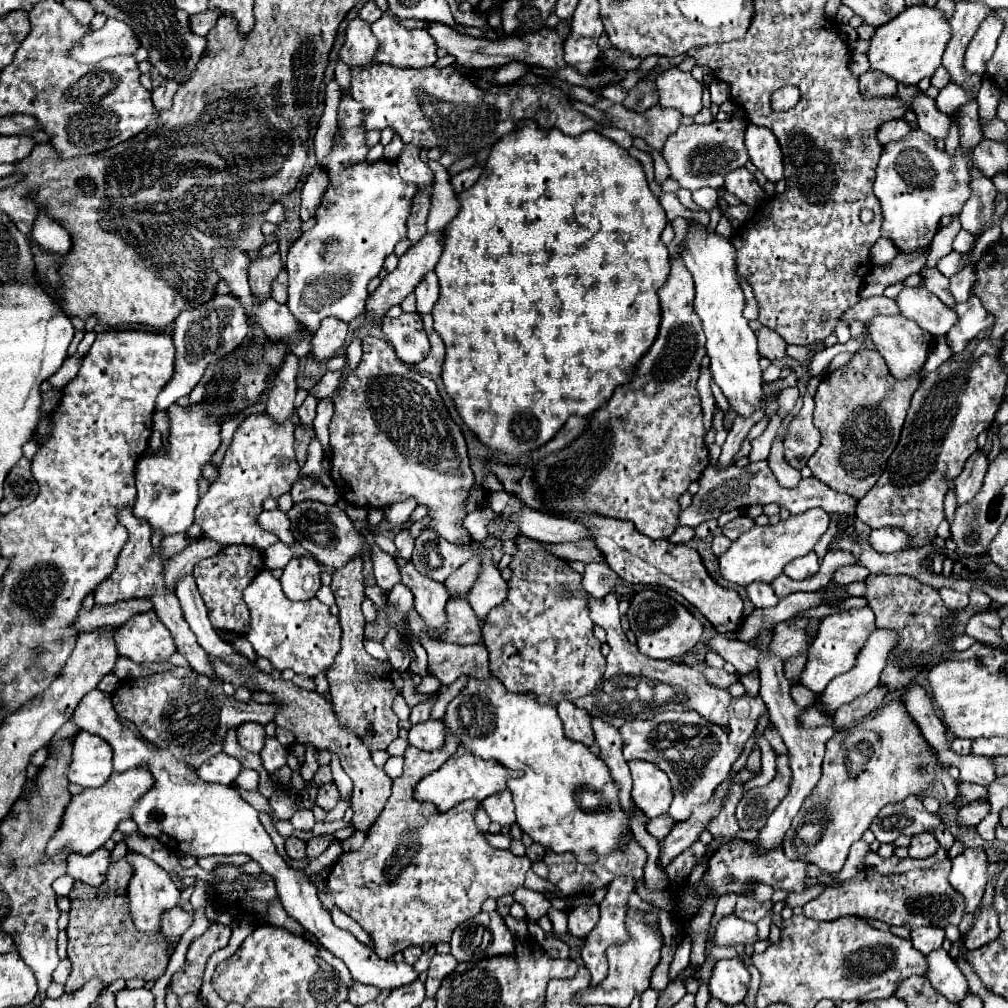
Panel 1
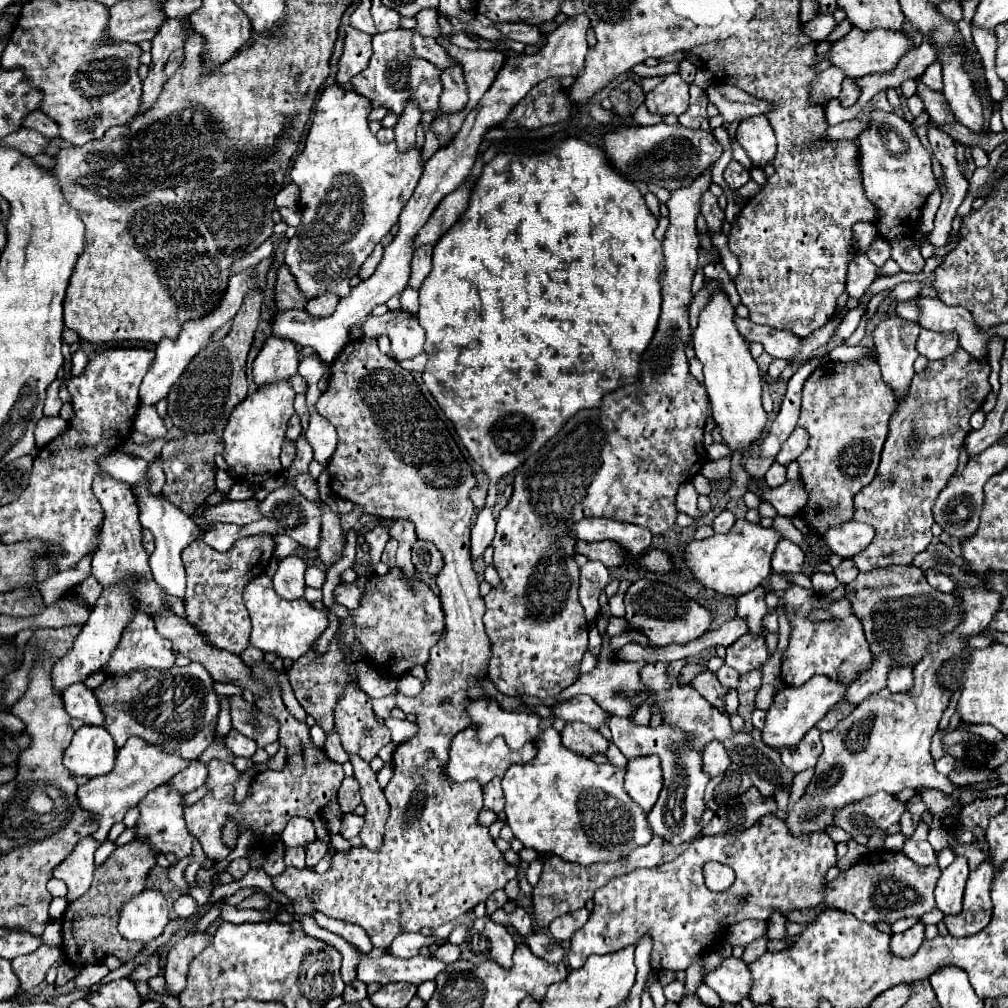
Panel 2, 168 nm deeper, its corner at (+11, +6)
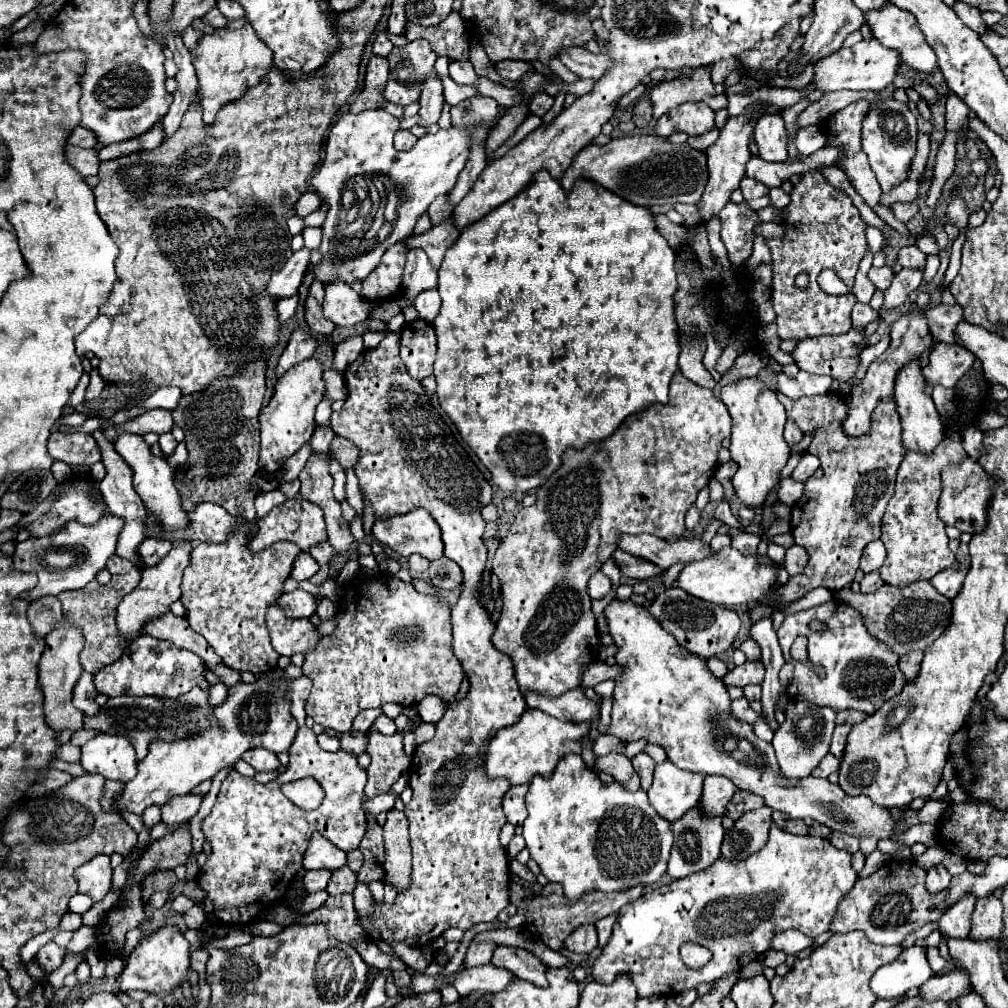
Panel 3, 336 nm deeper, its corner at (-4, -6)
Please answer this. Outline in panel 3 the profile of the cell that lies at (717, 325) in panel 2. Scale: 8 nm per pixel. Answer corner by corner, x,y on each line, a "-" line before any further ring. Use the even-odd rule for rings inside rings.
743,378
735,384
721,388
721,402
727,406
733,426
731,426
731,458
737,462
739,470
733,476
735,496
747,508
765,506
767,496
781,482
781,470
791,456
789,444
783,440
785,428
785,408
779,404
777,394
763,386
757,378

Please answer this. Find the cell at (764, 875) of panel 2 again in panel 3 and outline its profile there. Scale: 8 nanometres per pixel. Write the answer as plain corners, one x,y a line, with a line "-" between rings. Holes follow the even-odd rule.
777,824
771,826
767,844
745,860
715,860
711,868
699,874
691,874
681,880
673,880
667,886
649,890
629,906
623,906
613,928
609,944
593,964
591,976
595,982
611,984
617,976
627,974
633,978
637,994
647,996
677,996
695,988
701,982
713,982
727,974
739,972
743,966
755,962
763,952
771,950
771,938
785,930
801,930
805,936
819,936
829,930
839,900
853,888
857,874
851,866
851,854
837,850
827,838
795,836
783,832
-
685,942
697,942
711,950
711,960
701,970
693,970
679,960
679,948

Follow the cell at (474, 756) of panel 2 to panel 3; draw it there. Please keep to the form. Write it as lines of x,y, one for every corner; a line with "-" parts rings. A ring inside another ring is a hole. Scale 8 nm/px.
539,708
527,710
521,720
509,728
497,732
491,740
485,760
485,770
489,778
507,778
513,786
531,782
535,774
552,774
557,763
567,754
581,754
583,740
589,736
587,722
563,722
551,718

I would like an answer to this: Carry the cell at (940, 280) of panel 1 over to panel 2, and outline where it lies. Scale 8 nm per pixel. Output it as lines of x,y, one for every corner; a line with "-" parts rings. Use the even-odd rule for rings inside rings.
898,236
898,238
890,240
890,246
892,246
892,258
898,262
898,266
904,272
910,272
910,274
920,274
922,272
926,260
922,258
920,248
914,246
912,238

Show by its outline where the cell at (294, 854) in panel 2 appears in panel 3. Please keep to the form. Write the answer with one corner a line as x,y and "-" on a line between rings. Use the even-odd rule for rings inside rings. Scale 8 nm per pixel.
309,870
305,874
305,890
307,892
317,892
317,890
325,890
327,888
327,882
331,878
331,872
327,870

